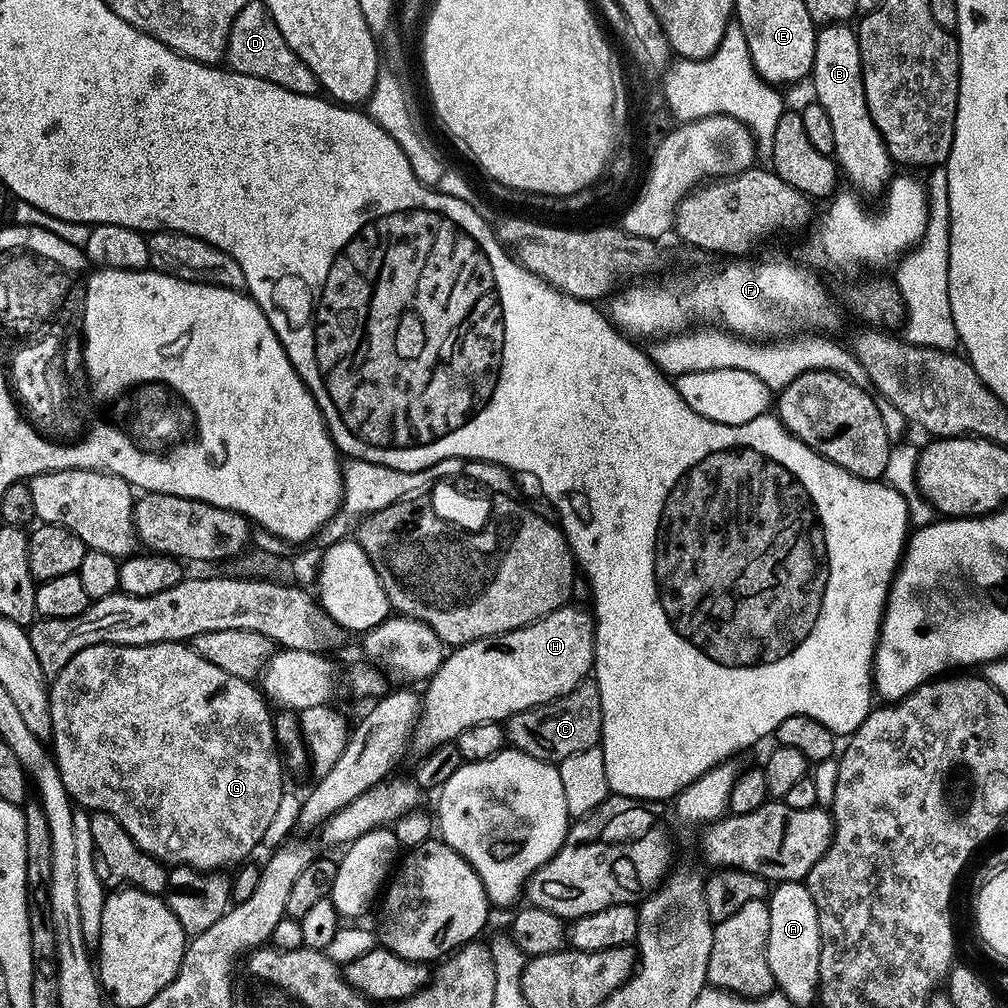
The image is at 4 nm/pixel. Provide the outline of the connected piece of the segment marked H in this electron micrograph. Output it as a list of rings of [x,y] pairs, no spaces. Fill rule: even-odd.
[[[560,607],[543,616],[541,620],[535,620],[518,630],[510,630],[501,636],[487,636],[453,647],[427,681],[428,689],[423,689],[420,717],[416,719],[416,727],[410,741],[411,751],[423,754],[443,744],[453,743],[458,734],[466,730],[466,726],[507,721],[509,716],[557,700],[578,687],[594,668],[596,629],[589,613],[587,616],[582,609],[572,607]]]

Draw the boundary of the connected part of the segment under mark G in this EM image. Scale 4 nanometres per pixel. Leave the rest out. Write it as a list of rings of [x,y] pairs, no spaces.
[[[179,640],[142,646],[118,646],[105,642],[86,646],[74,654],[74,658],[70,658],[70,662],[66,662],[66,666],[62,666],[60,673],[51,681],[48,694],[53,723],[50,752],[55,757],[58,774],[62,774],[62,786],[66,786],[81,809],[105,812],[118,818],[122,830],[134,838],[136,845],[165,866],[199,868],[202,872],[228,870],[231,864],[236,866],[247,861],[251,857],[248,855],[259,846],[260,839],[271,830],[280,812],[280,803],[284,800],[284,768],[280,765],[274,716],[272,712],[268,713],[269,701],[253,681],[228,674]]]

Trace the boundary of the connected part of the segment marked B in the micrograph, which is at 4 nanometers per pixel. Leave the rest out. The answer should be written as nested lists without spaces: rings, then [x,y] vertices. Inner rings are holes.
[[[851,23],[826,24],[817,31],[811,80],[816,91],[815,103],[830,114],[830,126],[834,129],[834,159],[843,179],[845,176],[857,193],[883,193],[893,175],[894,161],[888,155],[878,134],[878,126],[874,126],[874,118],[870,118],[870,110],[866,106],[860,38]]]

